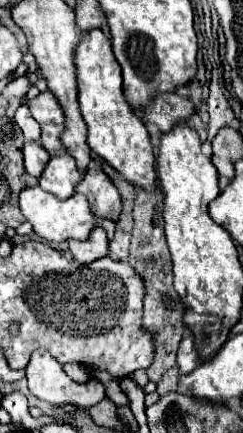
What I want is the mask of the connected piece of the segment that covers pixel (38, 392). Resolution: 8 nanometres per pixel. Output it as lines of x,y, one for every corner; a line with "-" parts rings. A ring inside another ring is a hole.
36,349
32,353
26,367
26,379
30,393
52,405
70,403
78,407
92,407
106,397
104,385
96,379
90,379
90,383
84,385
72,381
48,349

